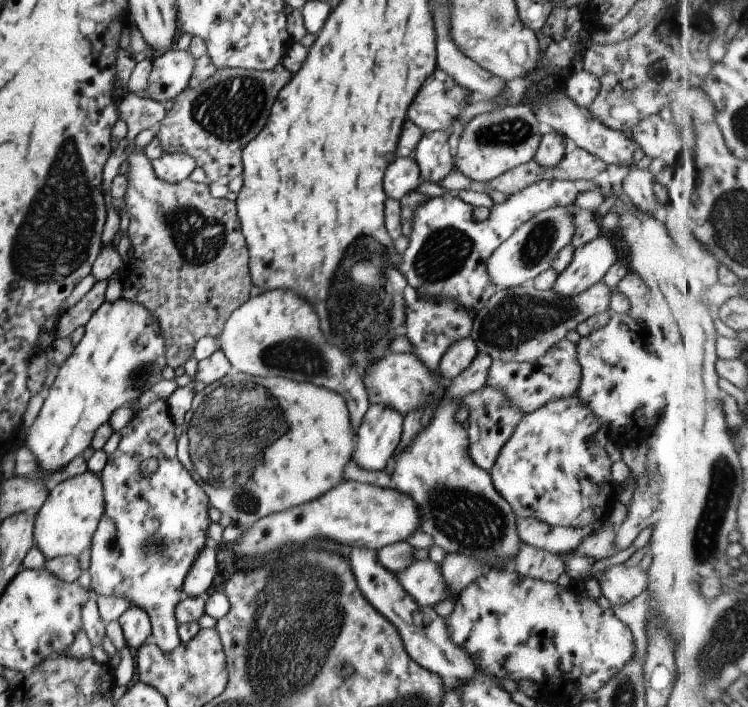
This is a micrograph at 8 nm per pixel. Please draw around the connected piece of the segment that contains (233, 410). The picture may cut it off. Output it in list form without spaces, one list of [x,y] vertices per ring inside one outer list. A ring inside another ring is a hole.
[[[235,371],[230,372],[215,385],[196,393],[193,406],[190,408],[189,414],[186,415],[184,424],[178,425],[178,436],[180,438],[177,440],[177,457],[182,466],[189,471],[201,487],[204,487],[211,506],[220,510],[223,515],[230,516],[236,524],[242,524],[242,526],[252,526],[265,516],[310,502],[326,494],[331,488],[338,486],[344,479],[344,468],[352,460],[356,445],[354,430],[350,424],[350,411],[340,394],[336,394],[328,388],[322,388],[322,386],[318,388],[312,383],[302,384],[302,382],[294,382],[294,380],[286,380],[286,378],[255,377]],[[284,424],[288,424],[288,426],[292,424],[288,428],[288,432],[284,432]]]

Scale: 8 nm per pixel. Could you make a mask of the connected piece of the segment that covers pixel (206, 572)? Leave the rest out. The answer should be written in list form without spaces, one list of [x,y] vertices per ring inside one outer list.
[[[212,538],[207,539],[206,546],[198,554],[198,560],[194,560],[186,580],[184,580],[183,591],[186,597],[200,596],[206,594],[206,590],[212,586],[218,572],[216,563],[216,548],[218,543]]]

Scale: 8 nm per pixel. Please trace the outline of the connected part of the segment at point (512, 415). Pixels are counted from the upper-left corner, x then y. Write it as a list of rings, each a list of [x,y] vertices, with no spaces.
[[[485,384],[480,390],[464,396],[458,408],[462,407],[468,410],[469,416],[470,456],[480,468],[489,471],[526,412],[522,408],[516,408],[516,404],[512,404],[510,398],[506,398],[506,392],[502,388],[492,388],[488,384]]]

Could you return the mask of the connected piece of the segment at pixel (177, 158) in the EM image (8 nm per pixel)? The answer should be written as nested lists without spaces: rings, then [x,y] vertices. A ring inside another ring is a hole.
[[[164,153],[160,158],[151,161],[155,175],[162,182],[177,183],[188,179],[196,168],[196,160],[184,153]]]

